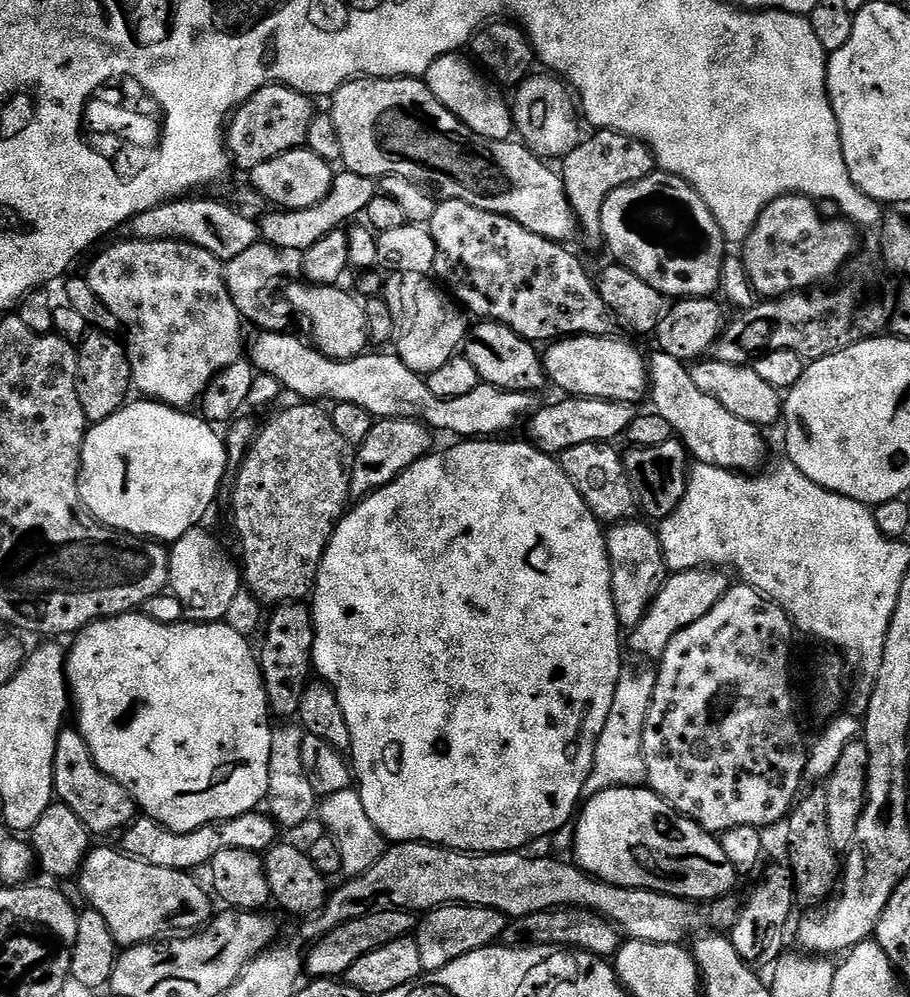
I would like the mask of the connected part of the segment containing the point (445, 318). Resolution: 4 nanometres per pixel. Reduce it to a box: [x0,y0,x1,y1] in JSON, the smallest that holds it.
[382,272,466,374]

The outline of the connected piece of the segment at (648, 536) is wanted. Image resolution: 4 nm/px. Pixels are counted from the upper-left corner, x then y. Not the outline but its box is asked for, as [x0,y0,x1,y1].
[607,522,670,630]

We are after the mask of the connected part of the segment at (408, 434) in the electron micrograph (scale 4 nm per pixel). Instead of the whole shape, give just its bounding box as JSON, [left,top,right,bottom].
[348,419,433,498]

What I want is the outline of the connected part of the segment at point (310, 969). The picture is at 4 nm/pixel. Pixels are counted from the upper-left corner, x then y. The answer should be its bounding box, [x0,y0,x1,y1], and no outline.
[306,908,418,978]

